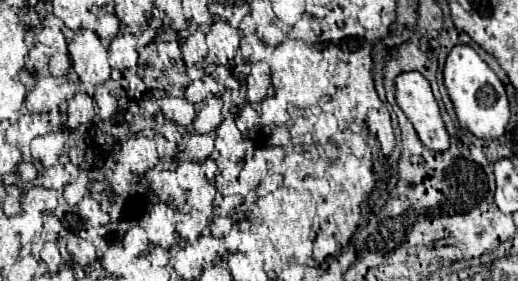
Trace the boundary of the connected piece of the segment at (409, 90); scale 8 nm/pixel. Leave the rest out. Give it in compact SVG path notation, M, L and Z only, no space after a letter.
M407 72L397 76L395 96L401 110L415 126L421 142L435 152L447 150L449 134L427 78L419 72Z

